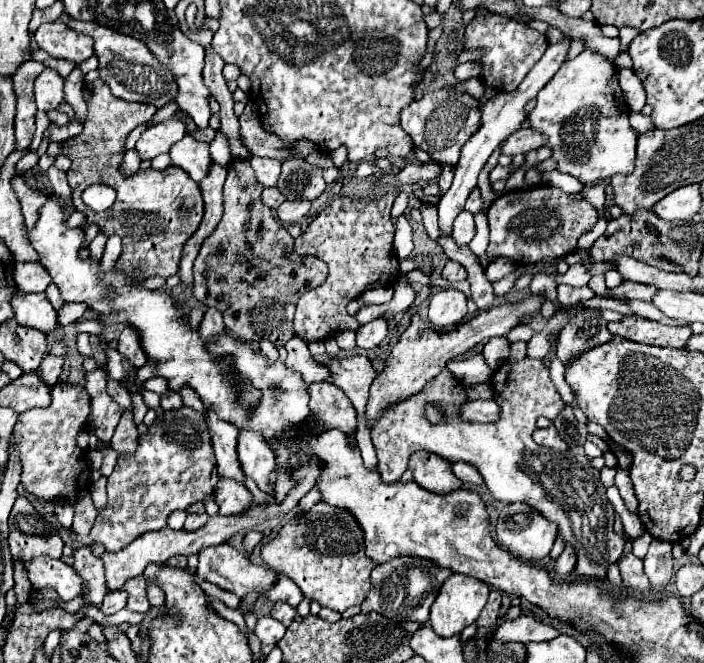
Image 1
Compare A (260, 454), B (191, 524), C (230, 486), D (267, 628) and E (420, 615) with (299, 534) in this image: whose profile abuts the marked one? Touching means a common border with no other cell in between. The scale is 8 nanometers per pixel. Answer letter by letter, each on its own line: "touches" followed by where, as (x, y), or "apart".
A: apart
B: apart
C: apart
D: apart
E: touches (370, 584)

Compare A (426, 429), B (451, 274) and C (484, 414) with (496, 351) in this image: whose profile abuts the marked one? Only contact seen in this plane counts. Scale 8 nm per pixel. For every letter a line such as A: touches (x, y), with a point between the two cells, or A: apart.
A: touches (500, 365)
B: apart
C: apart

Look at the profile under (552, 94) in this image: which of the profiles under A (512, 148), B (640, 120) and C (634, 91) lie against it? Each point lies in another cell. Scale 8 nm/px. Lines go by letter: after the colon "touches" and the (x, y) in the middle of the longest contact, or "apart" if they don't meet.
A: touches (539, 133)
B: touches (631, 125)
C: touches (622, 92)

